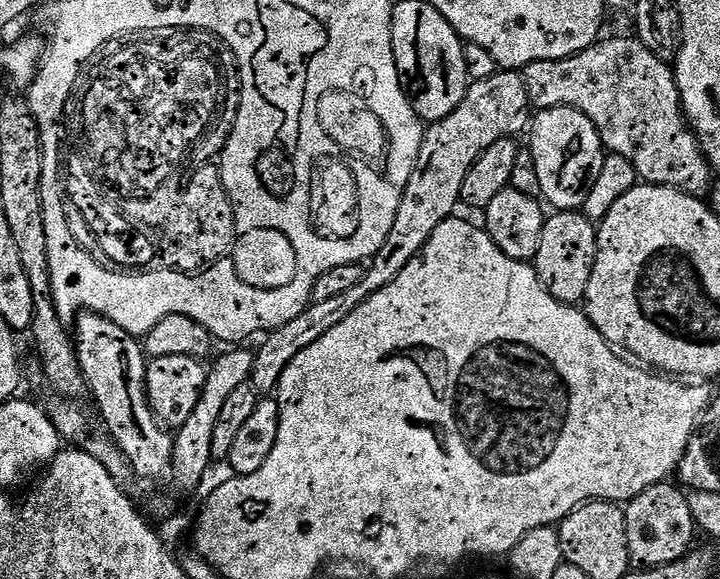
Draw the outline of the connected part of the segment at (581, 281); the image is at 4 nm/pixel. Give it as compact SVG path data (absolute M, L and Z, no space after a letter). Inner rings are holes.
M560 210L545 219L532 264L538 281L553 298L562 304L574 306L585 299L591 280L593 254L594 228L591 221L579 211Z

